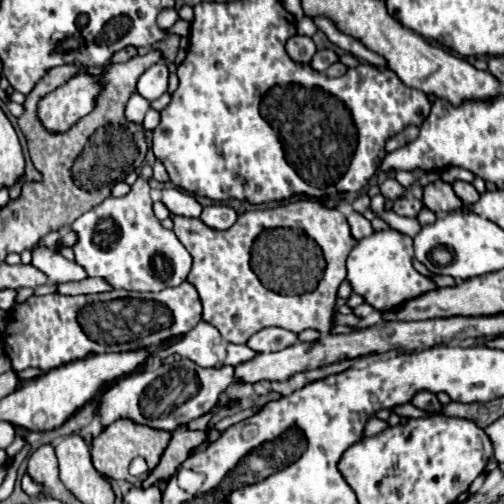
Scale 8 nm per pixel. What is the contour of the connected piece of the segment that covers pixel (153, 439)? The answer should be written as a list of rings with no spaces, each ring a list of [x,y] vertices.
[[[120,418],[116,422],[108,424],[98,436],[94,436],[92,446],[90,446],[92,464],[106,478],[112,478],[112,480],[130,480],[130,482],[136,482],[138,484],[138,478],[132,478],[128,474],[130,460],[136,458],[136,456],[142,456],[148,462],[150,470],[156,468],[162,452],[166,450],[168,442],[170,442],[170,438],[172,438],[170,432],[148,428],[148,426],[140,426],[140,424],[136,424],[136,422],[128,420],[128,418]]]

